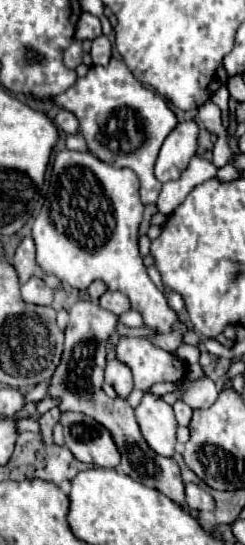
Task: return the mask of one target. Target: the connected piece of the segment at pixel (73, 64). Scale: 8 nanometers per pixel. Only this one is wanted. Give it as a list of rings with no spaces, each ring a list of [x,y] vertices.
[[[73,40],[71,46],[63,52],[63,64],[67,68],[77,68],[81,64],[81,42]]]

